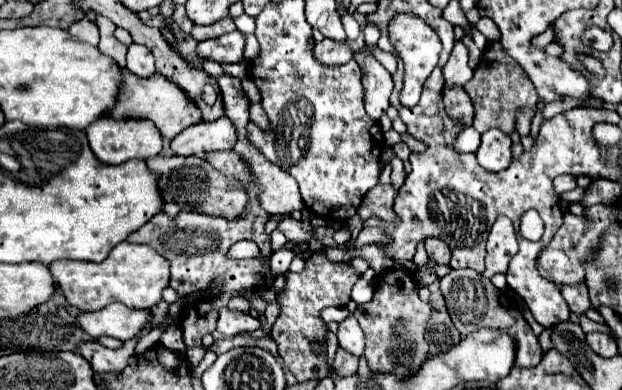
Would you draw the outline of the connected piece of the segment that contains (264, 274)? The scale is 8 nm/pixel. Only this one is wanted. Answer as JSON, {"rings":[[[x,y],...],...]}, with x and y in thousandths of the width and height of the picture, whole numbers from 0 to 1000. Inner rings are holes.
{"rings":[[[371,385],[336,390],[333,410],[352,441],[359,441],[365,451],[378,451],[381,462],[387,462],[387,472],[400,492],[400,513],[404,513],[400,544],[391,559],[384,559],[381,569],[365,569],[362,559],[330,554],[330,549],[317,549],[317,544],[288,544],[288,554],[278,564],[265,544],[252,544],[252,554],[246,554],[240,569],[233,569],[223,590],[211,595],[204,621],[243,631],[246,641],[252,641],[252,651],[265,656],[275,672],[272,728],[275,728],[275,738],[281,738],[294,759],[307,754],[314,744],[333,738],[349,708],[362,713],[362,728],[355,744],[368,744],[368,749],[384,749],[387,738],[404,738],[404,733],[410,733],[410,738],[436,733],[432,682],[423,677],[423,662],[429,662],[436,646],[436,610],[426,600],[426,574],[432,564],[432,549],[413,518],[416,477],[407,472],[407,456],[394,431],[394,415]],[[384,615],[407,615],[416,631],[416,662],[365,667],[362,662],[365,641]]]}

